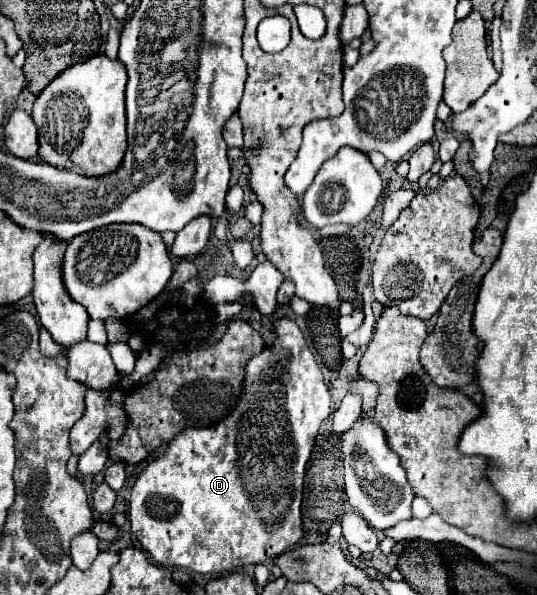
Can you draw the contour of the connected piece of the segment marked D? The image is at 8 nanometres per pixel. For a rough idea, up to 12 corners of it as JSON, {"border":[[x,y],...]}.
{"border":[[297,323],[215,427],[137,477],[155,563],[219,575],[303,537],[331,395]]}

